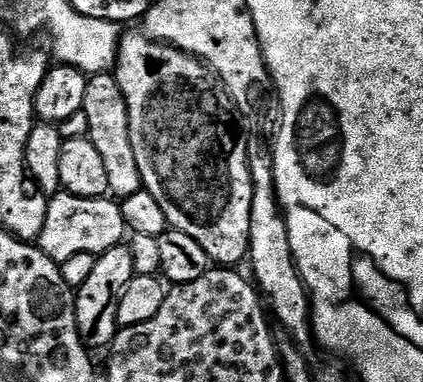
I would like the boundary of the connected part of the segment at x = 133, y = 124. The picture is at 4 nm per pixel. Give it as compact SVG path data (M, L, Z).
M130 32L127 36L125 33L121 37L116 79L128 106L132 150L136 150L136 164L140 166L143 189L160 202L167 225L173 231L196 238L215 265L238 266L250 255L254 183L246 157L247 141L232 111L231 101L218 77L203 61L138 32Z

